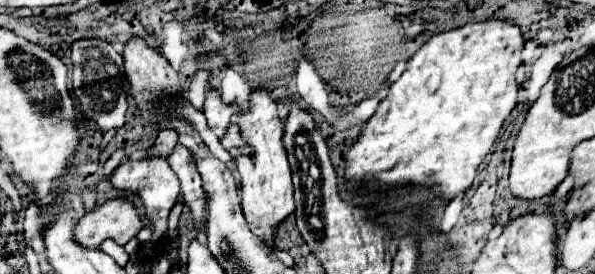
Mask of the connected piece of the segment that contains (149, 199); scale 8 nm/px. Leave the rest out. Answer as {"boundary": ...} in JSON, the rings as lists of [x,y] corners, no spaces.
{"boundary":[[[144,157],[144,159],[126,159],[122,161],[112,177],[110,177],[110,183],[116,187],[116,189],[126,189],[130,193],[140,193],[142,201],[144,201],[144,207],[146,207],[146,215],[148,219],[154,223],[154,237],[144,243],[140,247],[140,255],[142,257],[156,257],[162,249],[162,237],[166,237],[166,225],[168,225],[168,213],[170,209],[174,207],[174,203],[178,201],[178,195],[180,195],[180,181],[176,177],[176,173],[170,169],[168,161],[164,157]]]}

